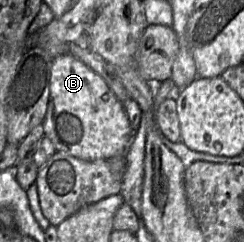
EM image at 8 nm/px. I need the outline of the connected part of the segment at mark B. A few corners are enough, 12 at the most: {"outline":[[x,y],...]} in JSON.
{"outline":[[72,54],[53,59],[43,125],[86,161],[127,153],[123,103]]}

